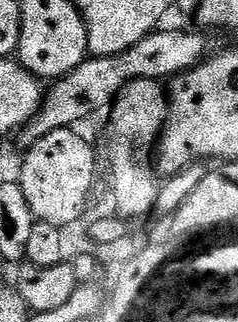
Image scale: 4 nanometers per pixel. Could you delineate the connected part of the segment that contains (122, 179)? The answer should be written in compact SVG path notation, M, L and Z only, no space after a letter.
M155 80L129 81L111 105L108 116L109 128L113 131L113 204L117 207L115 212L118 217L133 222L136 216L150 215L154 211L161 184L154 171L141 164L133 148L141 148L149 143L152 145L160 137L169 113L166 89L160 81Z

